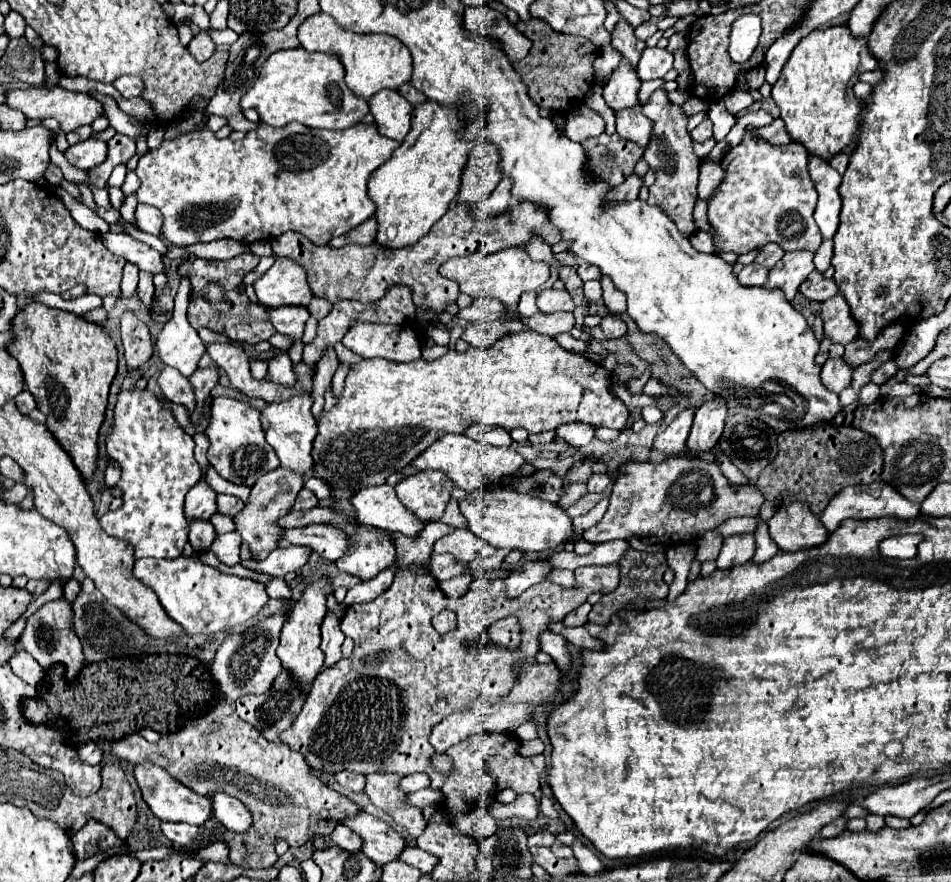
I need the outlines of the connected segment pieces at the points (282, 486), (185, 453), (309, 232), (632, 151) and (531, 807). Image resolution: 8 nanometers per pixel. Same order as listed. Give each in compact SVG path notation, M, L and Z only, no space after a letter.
M278 468L278 470L272 470L272 472L264 474L252 486L252 492L250 492L250 498L248 498L246 506L234 516L236 532L242 536L242 540L250 548L250 556L252 556L250 560L260 562L272 550L280 548L280 540L282 540L282 534L284 534L286 528L282 528L278 524L278 520L292 512L292 506L294 506L296 496L302 490L302 486L304 486L304 480L300 478L300 474L292 474L290 470L284 470L284 468Z
M122 390L116 402L114 412L114 430L106 442L108 454L120 462L122 478L118 488L122 490L122 506L114 512L106 512L100 518L102 528L116 538L122 538L134 546L136 558L176 558L182 554L182 548L188 540L188 522L184 516L184 498L188 490L200 480L200 464L194 458L194 440L186 434L172 412L162 406L162 402L148 390Z
M260 122L258 128L250 130L240 142L228 138L218 140L208 130L190 132L170 142L164 140L158 150L150 150L140 158L136 168L140 178L136 198L140 204L156 206L162 212L164 238L174 246L190 246L220 238L252 244L256 240L270 240L288 230L300 232L310 242L324 246L330 238L346 234L374 214L376 206L372 206L368 198L366 184L370 174L394 154L396 146L400 146L400 142L382 136L374 124L368 126L362 122L342 132L314 130L296 122L282 128Z
M600 134L582 142L588 150L592 174L600 174L610 186L618 186L634 172L642 150L618 134Z
M520 794L512 804L502 804L502 808L496 808L496 802L488 808L488 812L496 820L508 820L512 816L520 816L526 820L534 820L538 816L538 802L532 794Z

